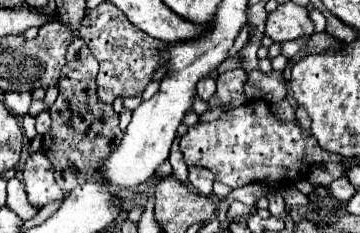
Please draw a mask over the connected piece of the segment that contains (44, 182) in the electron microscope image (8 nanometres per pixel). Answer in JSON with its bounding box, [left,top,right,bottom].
[23,152,65,210]

